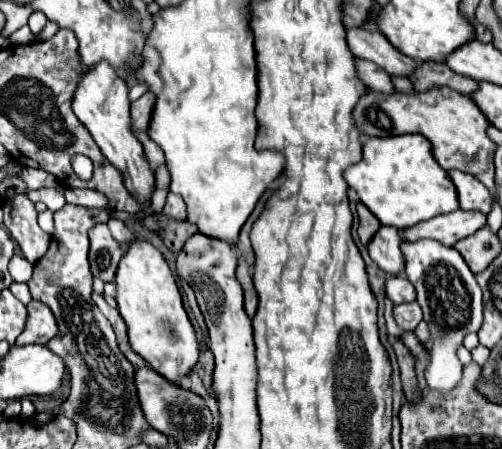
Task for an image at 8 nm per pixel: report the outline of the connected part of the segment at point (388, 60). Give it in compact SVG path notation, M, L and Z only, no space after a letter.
M351 28L351 30L347 30L347 44L357 58L375 62L391 76L409 78L419 66L419 62L415 62L413 58L407 58L405 54L395 50L391 46L391 42L387 42L387 38L383 38L383 34L379 34L379 30Z

